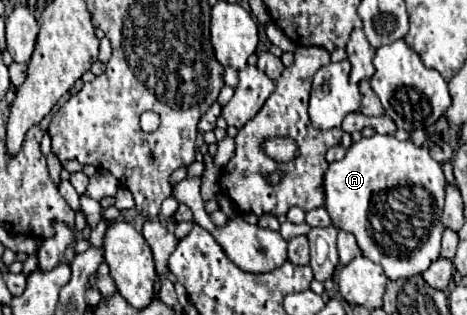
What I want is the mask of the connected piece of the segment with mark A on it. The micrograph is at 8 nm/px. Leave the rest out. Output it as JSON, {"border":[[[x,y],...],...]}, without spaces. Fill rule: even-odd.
{"border":[[[376,133],[376,135],[368,137],[368,139],[360,139],[358,143],[352,143],[352,147],[346,151],[342,161],[330,163],[330,167],[328,167],[326,175],[324,175],[324,199],[326,199],[324,207],[330,213],[334,227],[352,233],[356,237],[356,241],[358,241],[358,247],[360,247],[362,255],[368,257],[370,261],[378,263],[384,269],[384,273],[388,275],[388,279],[404,279],[404,277],[412,277],[412,275],[424,273],[440,255],[440,239],[442,239],[442,231],[444,231],[444,227],[440,223],[442,205],[444,205],[444,189],[446,189],[446,179],[444,179],[442,167],[440,167],[438,161],[434,161],[430,157],[428,149],[416,147],[410,139],[398,141],[394,135],[378,135]],[[400,185],[406,185],[406,187],[420,185],[432,195],[436,209],[434,209],[432,229],[430,229],[428,235],[404,235],[404,229],[402,229],[402,233],[394,235],[394,223],[378,223],[378,225],[372,223],[372,201],[374,201],[374,195],[380,193],[380,191],[388,191],[388,189],[400,187]]]}

